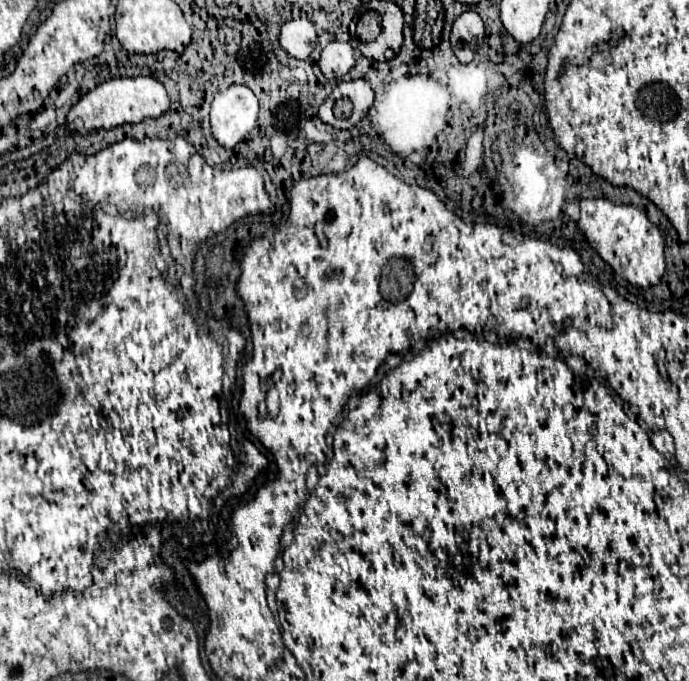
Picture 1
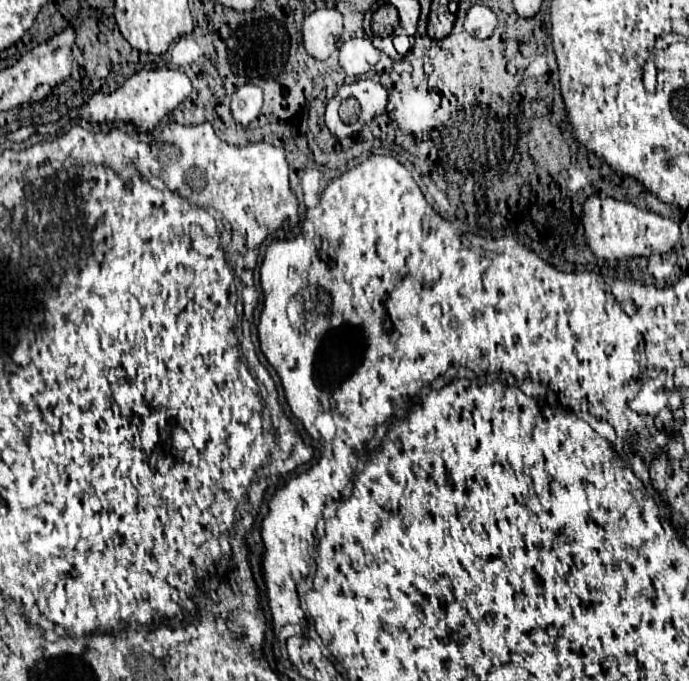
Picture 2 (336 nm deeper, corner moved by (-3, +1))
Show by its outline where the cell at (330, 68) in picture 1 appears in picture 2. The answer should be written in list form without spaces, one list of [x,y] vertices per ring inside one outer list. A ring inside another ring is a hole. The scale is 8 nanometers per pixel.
[[[353,38],[341,44],[339,48],[339,64],[349,76],[361,76],[369,72],[379,62],[381,52],[365,38]]]

